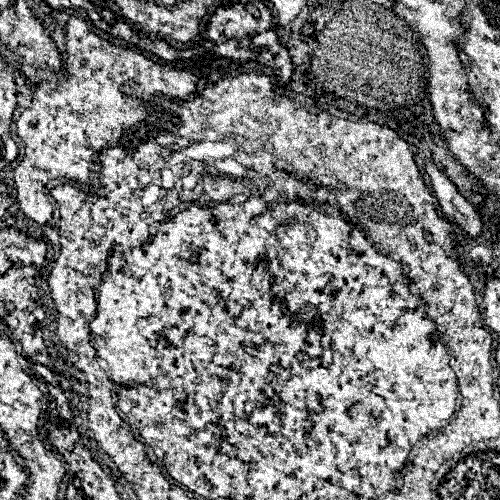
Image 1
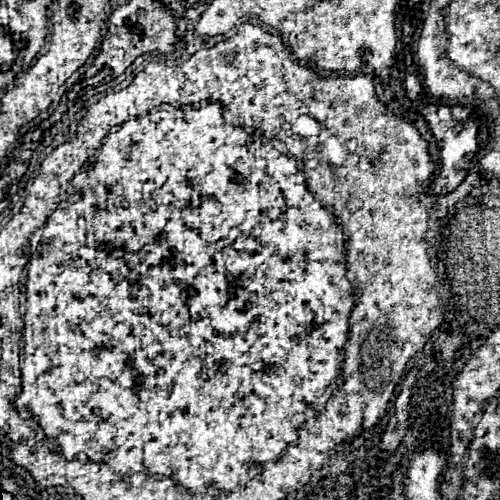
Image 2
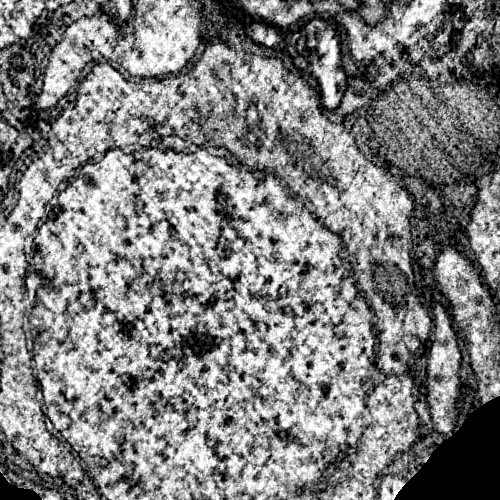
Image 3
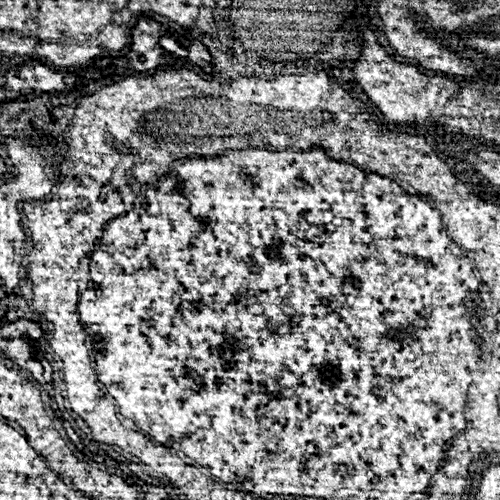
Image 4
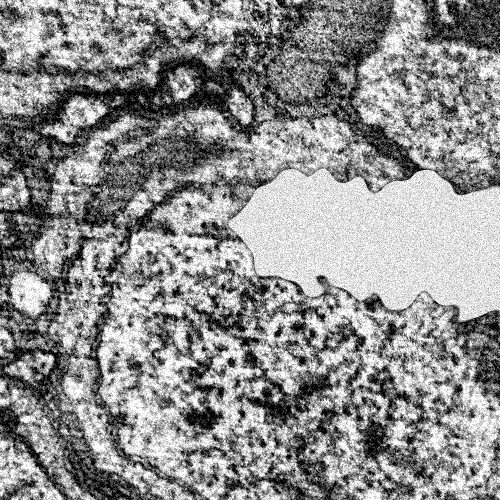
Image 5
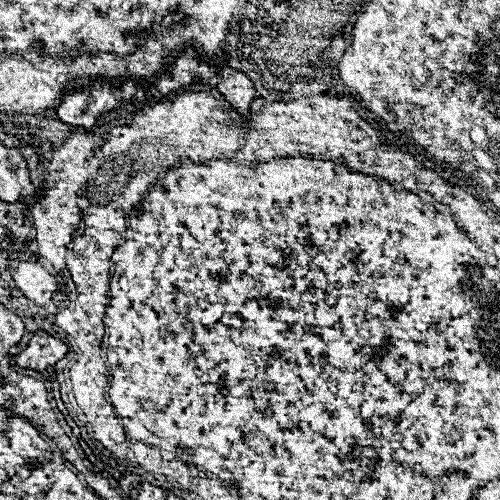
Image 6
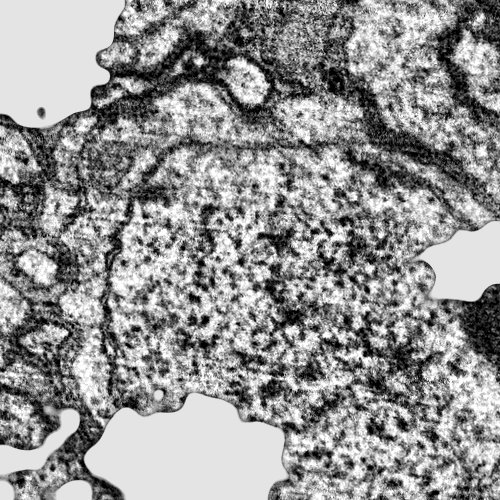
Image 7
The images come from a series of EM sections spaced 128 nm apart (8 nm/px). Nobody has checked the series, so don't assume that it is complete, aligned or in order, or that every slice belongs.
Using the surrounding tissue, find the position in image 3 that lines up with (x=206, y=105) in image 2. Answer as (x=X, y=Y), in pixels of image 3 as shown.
(x=98, y=163)

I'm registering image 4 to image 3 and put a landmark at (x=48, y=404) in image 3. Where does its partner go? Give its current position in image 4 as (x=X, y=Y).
(x=234, y=477)

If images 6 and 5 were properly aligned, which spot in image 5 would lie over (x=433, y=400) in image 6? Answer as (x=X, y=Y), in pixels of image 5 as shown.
(x=428, y=427)

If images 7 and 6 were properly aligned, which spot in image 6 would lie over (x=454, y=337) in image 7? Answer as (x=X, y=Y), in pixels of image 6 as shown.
(x=455, y=348)

